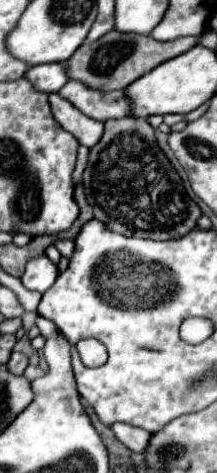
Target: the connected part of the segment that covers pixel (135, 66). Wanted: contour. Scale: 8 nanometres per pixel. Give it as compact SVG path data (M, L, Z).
M109 32L97 42L85 42L73 58L69 58L67 64L67 74L71 80L85 82L87 86L93 86L97 90L123 90L143 74L151 72L155 66L159 66L165 60L171 60L193 46L199 44L199 36L185 36L177 38L171 42L159 42L151 36L139 36L139 34L125 34L125 32Z

